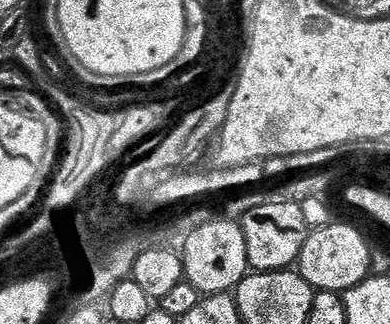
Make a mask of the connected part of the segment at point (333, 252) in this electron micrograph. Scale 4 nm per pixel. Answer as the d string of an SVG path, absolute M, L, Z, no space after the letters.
M325 223L323 228L309 231L302 246L298 271L317 292L339 292L343 294L350 286L358 286L373 271L374 248L352 224Z

